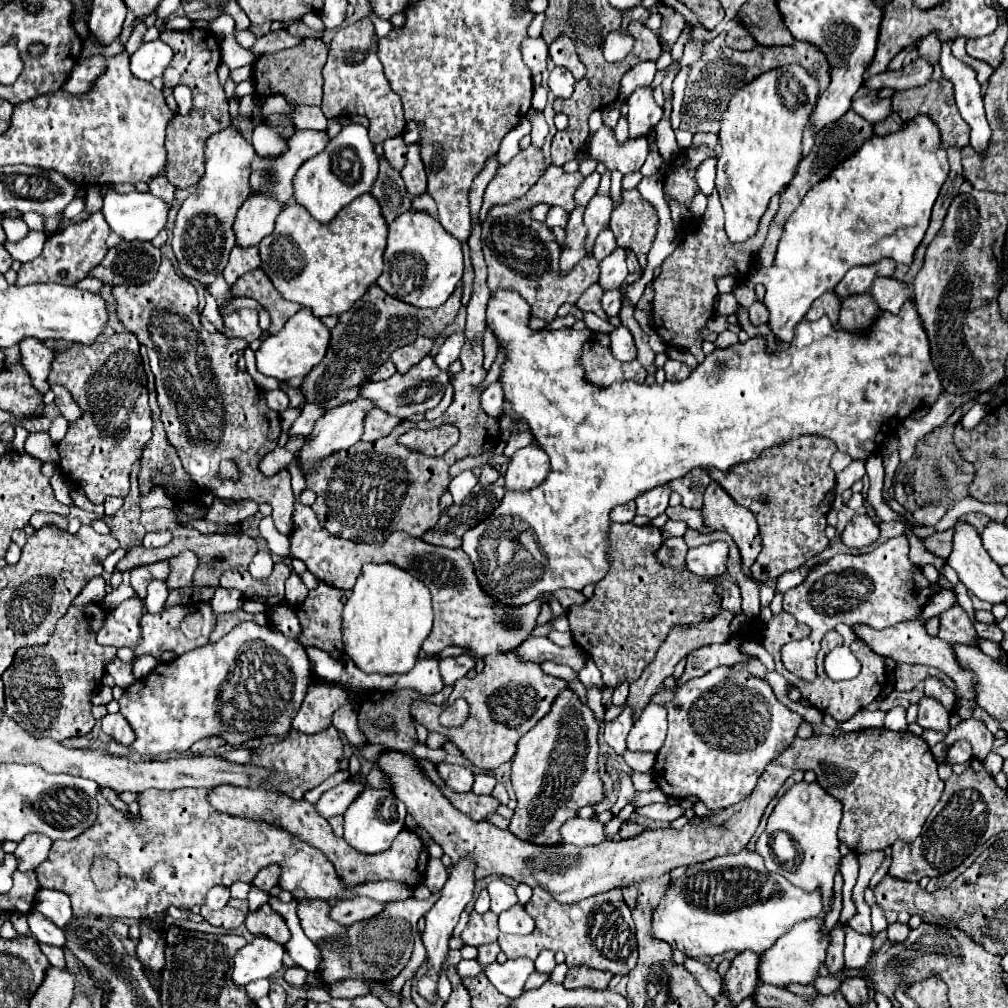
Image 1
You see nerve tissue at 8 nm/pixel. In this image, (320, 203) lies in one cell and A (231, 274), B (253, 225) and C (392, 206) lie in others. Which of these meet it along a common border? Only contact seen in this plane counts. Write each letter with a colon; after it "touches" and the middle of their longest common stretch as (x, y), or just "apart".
A: apart
B: apart
C: touches (377, 173)

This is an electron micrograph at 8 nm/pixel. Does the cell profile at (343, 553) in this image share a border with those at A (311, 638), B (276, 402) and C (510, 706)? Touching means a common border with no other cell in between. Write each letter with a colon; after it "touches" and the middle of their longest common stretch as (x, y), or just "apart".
A: touches (331, 585)
B: apart
C: touches (496, 653)

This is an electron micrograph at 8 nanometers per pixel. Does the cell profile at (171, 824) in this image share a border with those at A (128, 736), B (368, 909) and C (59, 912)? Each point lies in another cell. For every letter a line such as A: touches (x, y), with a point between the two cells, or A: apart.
A: apart
B: touches (364, 895)
C: touches (61, 891)

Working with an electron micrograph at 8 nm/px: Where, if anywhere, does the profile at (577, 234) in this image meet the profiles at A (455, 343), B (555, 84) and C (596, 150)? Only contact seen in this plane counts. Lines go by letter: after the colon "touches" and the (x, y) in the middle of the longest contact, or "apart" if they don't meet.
A: apart
B: apart
C: apart

